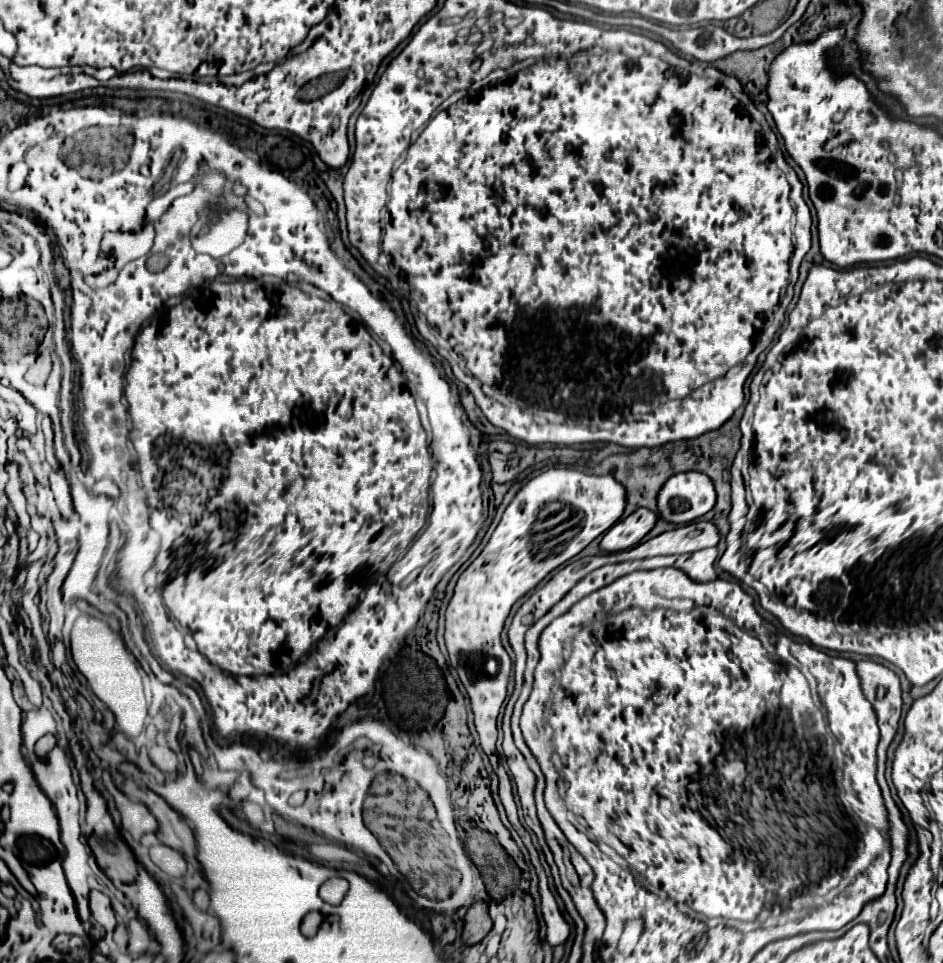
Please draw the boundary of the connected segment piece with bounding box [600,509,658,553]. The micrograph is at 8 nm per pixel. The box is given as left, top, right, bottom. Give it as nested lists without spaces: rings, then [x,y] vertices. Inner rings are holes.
[[[638,509],[632,515],[628,515],[626,519],[618,521],[614,527],[610,527],[602,541],[600,541],[600,549],[606,553],[616,553],[616,551],[624,551],[634,547],[636,543],[640,543],[644,539],[646,533],[652,531],[652,527],[656,525],[658,515],[646,509]]]

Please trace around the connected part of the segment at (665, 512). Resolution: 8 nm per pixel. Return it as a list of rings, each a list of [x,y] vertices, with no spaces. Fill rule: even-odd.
[[[698,471],[672,475],[658,493],[658,509],[664,521],[684,525],[716,505],[716,489],[708,475]]]

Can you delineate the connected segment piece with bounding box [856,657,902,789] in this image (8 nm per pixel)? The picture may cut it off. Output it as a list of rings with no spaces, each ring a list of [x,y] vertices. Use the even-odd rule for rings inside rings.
[[[868,657],[867,659],[856,663],[858,669],[858,677],[862,681],[862,691],[866,695],[866,699],[872,703],[876,715],[878,715],[878,727],[880,727],[880,745],[878,745],[878,785],[880,789],[884,787],[886,779],[884,779],[884,769],[886,769],[886,749],[892,743],[896,729],[898,729],[898,721],[900,721],[900,713],[902,713],[902,687],[900,687],[900,673],[896,673],[896,665],[892,665],[886,659],[878,659],[878,657]]]

